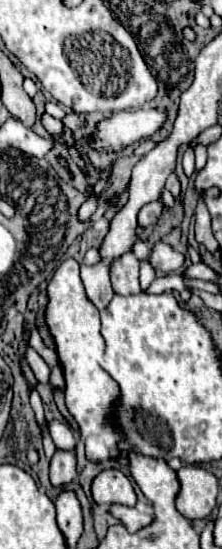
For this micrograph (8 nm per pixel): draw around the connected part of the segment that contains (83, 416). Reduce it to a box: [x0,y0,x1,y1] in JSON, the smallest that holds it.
[45,258,119,462]

